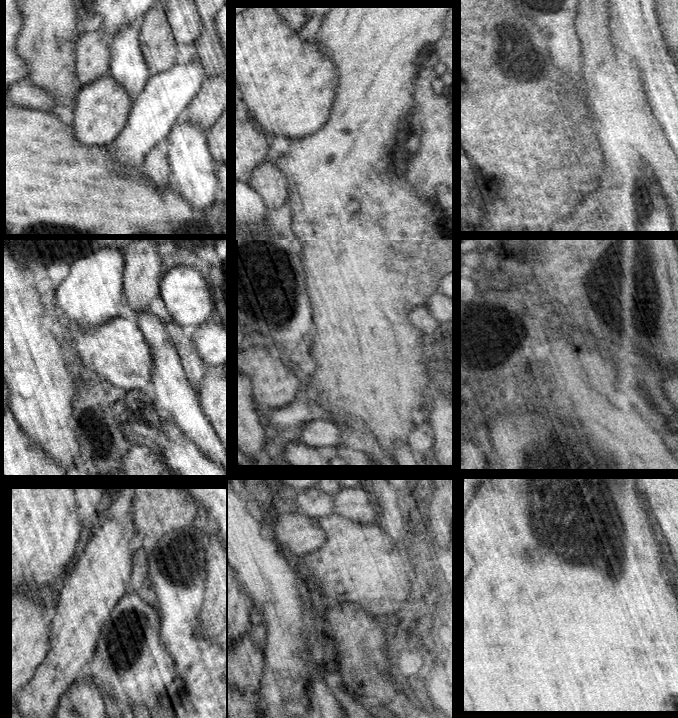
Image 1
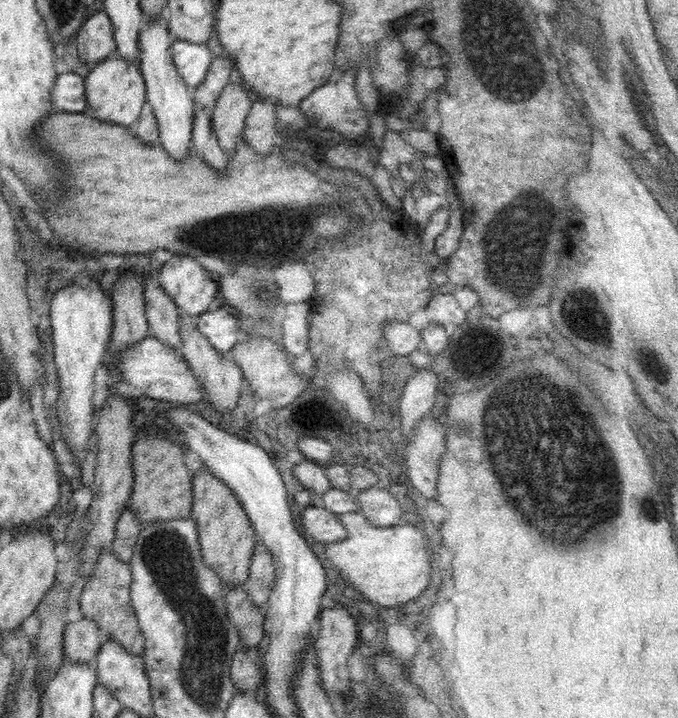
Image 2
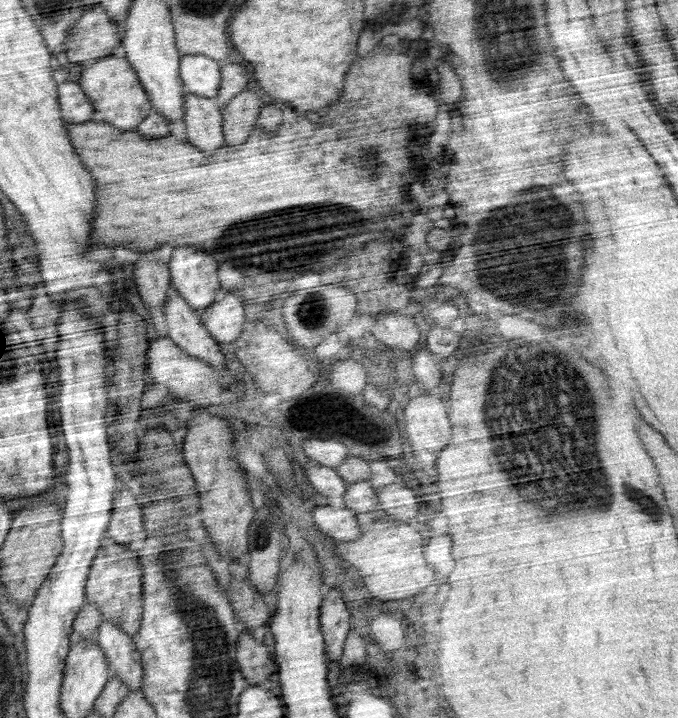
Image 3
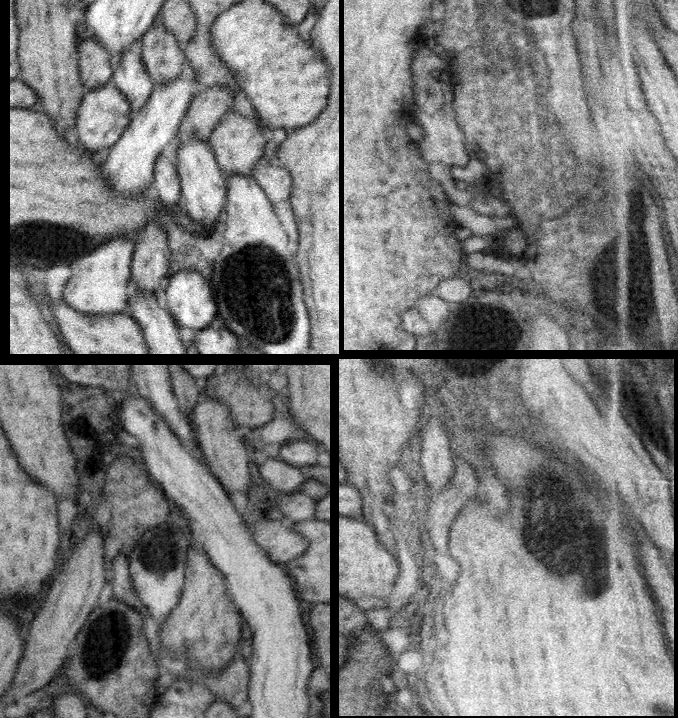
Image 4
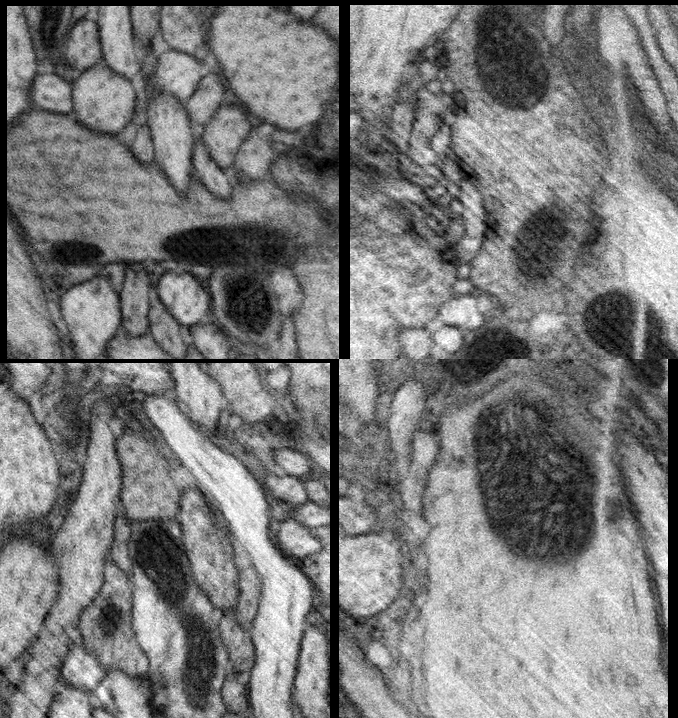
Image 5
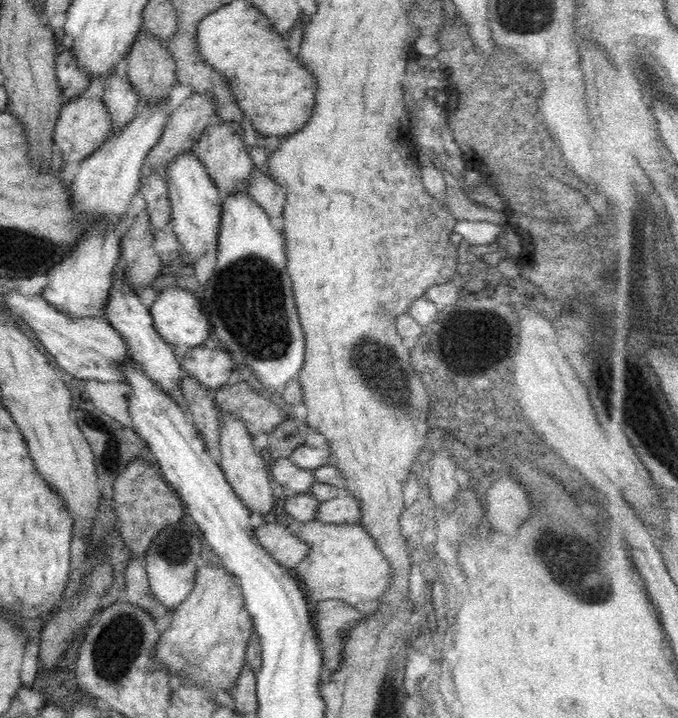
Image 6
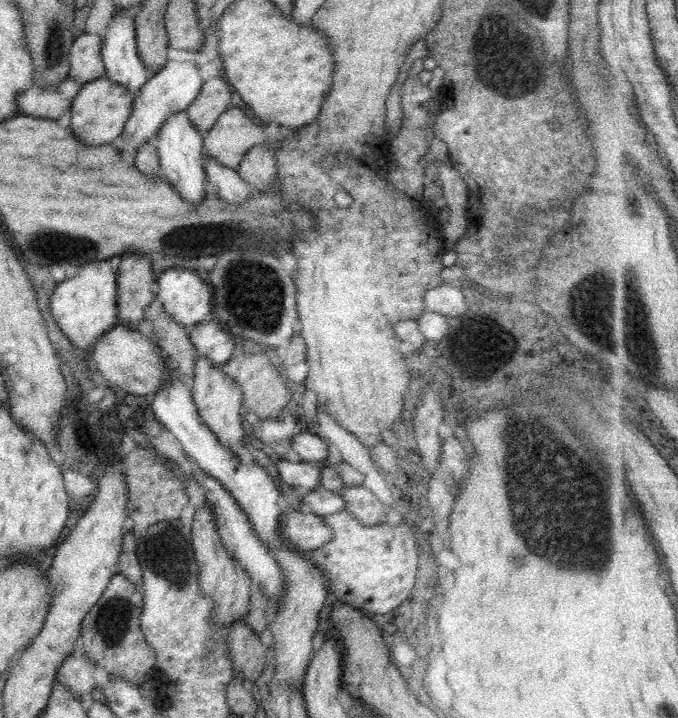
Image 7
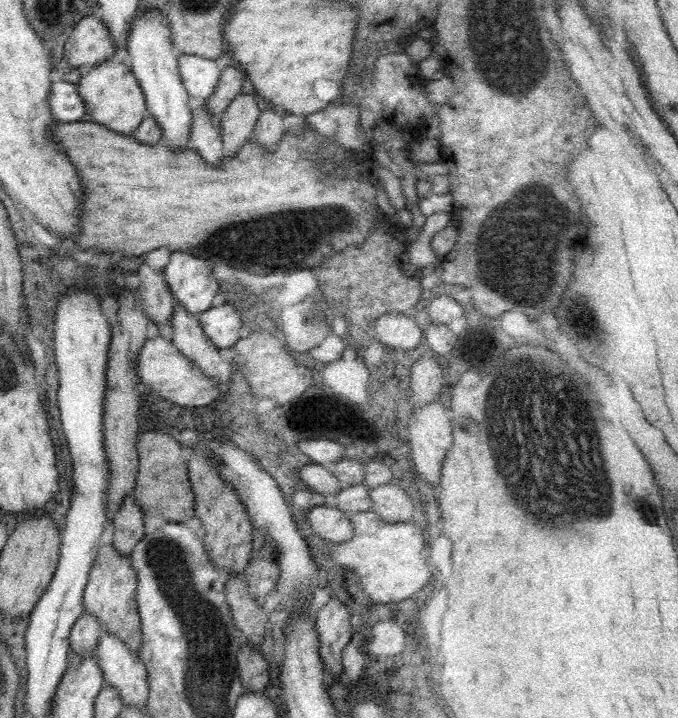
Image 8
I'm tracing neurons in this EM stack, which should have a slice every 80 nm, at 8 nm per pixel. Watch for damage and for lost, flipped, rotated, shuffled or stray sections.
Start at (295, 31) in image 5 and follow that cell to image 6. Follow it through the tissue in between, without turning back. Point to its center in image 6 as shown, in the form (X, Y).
(274, 91)

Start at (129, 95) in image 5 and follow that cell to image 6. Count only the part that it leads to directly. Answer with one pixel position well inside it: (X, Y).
(81, 126)

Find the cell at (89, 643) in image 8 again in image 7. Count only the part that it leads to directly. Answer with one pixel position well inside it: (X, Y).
(75, 674)

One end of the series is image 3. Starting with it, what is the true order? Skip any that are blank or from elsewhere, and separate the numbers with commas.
3, 8, 2, 5, 7, 1, 4, 6

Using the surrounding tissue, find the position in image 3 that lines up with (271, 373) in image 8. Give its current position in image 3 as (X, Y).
(271, 373)

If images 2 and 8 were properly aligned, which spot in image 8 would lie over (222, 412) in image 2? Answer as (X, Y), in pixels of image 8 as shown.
(218, 414)

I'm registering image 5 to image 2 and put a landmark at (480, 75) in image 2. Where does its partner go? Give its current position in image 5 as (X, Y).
(492, 89)

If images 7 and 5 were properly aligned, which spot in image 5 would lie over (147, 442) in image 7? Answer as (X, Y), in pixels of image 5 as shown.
(134, 432)

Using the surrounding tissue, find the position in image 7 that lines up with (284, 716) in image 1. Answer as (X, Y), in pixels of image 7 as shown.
(283, 715)

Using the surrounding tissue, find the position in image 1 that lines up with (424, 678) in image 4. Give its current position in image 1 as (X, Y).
(429, 682)

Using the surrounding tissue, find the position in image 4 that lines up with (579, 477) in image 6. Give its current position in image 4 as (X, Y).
(578, 468)

